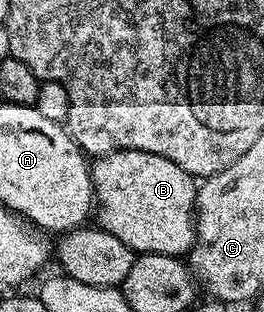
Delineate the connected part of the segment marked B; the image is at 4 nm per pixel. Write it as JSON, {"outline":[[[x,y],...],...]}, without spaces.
{"outline":[[[120,150],[92,163],[93,196],[96,202],[95,222],[102,230],[123,240],[137,254],[162,254],[163,256],[188,255],[195,237],[195,207],[198,183],[179,164],[171,164],[163,156],[138,150]]]}

